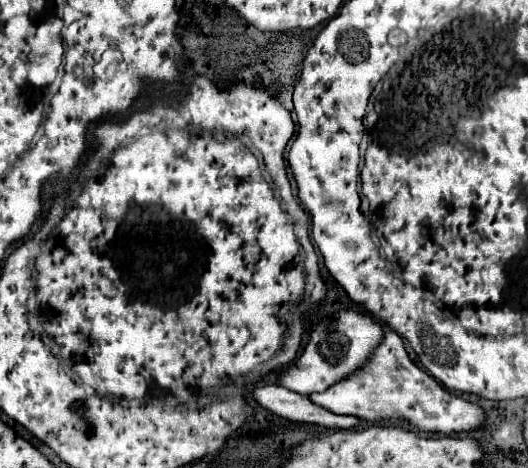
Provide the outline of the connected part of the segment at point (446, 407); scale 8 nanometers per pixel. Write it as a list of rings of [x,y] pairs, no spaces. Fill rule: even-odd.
[[[386,330],[382,342],[372,350],[370,360],[348,374],[340,382],[332,384],[324,392],[314,392],[308,396],[310,402],[328,408],[334,414],[354,416],[360,420],[408,420],[424,432],[438,434],[458,434],[476,430],[484,422],[484,410],[478,404],[470,404],[446,388],[442,388],[432,376],[420,370],[408,356],[402,338]]]

